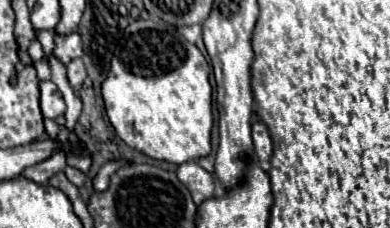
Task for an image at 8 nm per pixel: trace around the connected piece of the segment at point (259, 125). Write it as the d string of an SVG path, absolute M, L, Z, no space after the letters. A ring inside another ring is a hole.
M253 122L251 132L253 132L253 152L255 152L255 156L259 160L265 160L267 162L271 158L271 152L273 152L267 126L263 122Z

